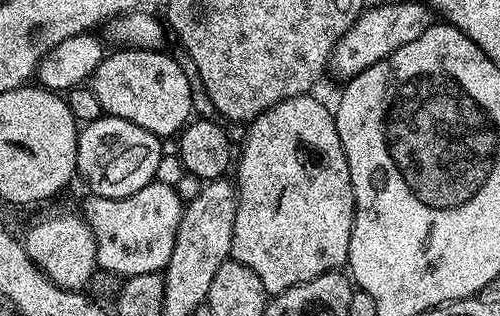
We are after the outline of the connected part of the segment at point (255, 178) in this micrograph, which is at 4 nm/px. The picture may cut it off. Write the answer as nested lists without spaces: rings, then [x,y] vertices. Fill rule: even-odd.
[[[304,94],[285,98],[274,104],[269,110],[265,110],[256,120],[246,125],[247,137],[243,140],[243,149],[237,152],[237,168],[239,164],[239,180],[237,179],[237,214],[233,222],[233,242],[231,243],[230,259],[241,262],[261,278],[261,286],[265,286],[268,294],[278,294],[289,290],[294,284],[309,282],[309,278],[317,278],[326,272],[342,269],[347,263],[349,254],[349,240],[353,234],[353,222],[355,221],[355,195],[353,194],[353,182],[349,174],[349,162],[345,158],[345,150],[341,146],[341,138],[337,134],[335,114],[330,107],[326,108],[315,94]]]

